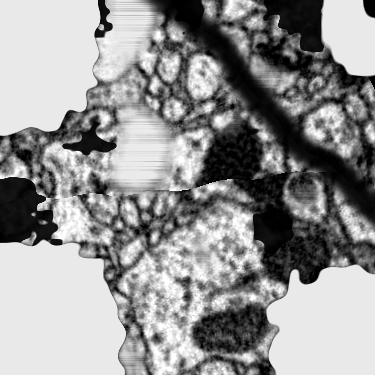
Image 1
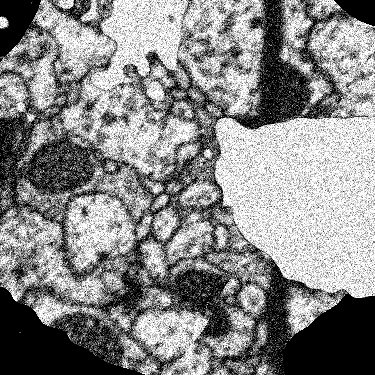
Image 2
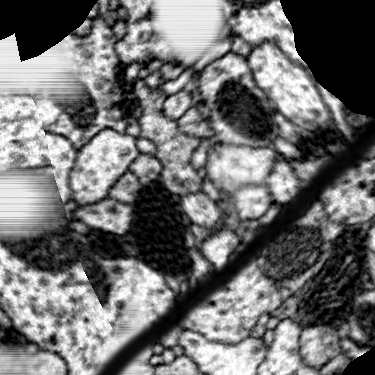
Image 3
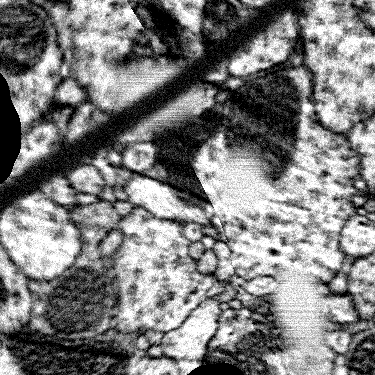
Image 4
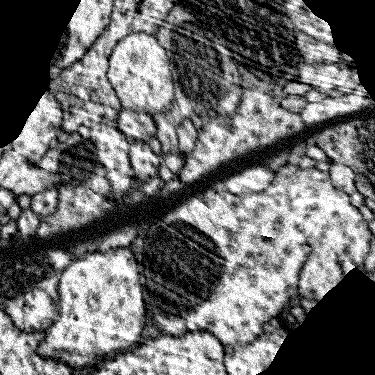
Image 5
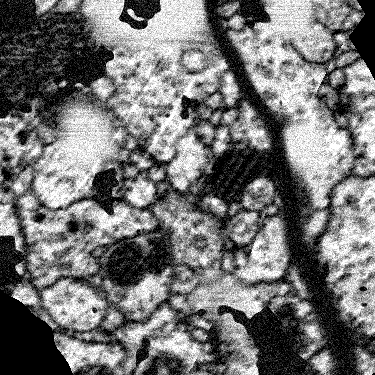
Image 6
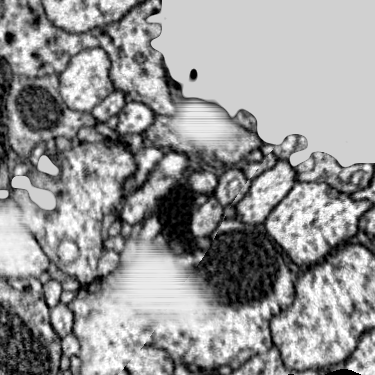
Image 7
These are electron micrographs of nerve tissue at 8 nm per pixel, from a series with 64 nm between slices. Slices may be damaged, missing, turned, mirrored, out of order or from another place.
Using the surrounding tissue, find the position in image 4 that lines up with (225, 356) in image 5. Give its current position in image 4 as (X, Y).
(353, 129)

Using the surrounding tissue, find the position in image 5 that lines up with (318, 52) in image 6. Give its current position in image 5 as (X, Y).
(309, 281)

